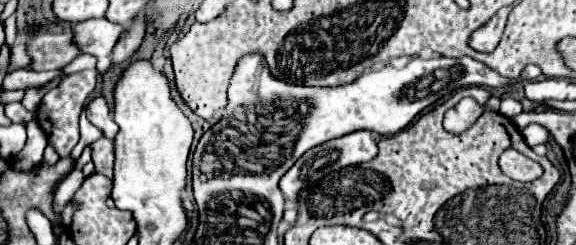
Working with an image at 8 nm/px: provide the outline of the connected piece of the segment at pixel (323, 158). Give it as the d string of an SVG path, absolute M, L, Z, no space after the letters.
M352 132L352 134L346 134L346 136L340 136L340 138L334 138L334 140L328 140L312 150L308 150L308 154L304 154L300 160L296 160L296 164L282 176L280 180L280 190L292 200L296 202L298 200L298 194L310 186L312 182L324 178L326 174L330 172L338 172L346 166L356 166L356 164L362 164L362 162L368 162L372 160L374 156L378 154L378 146L376 146L376 140L372 136L372 132Z

